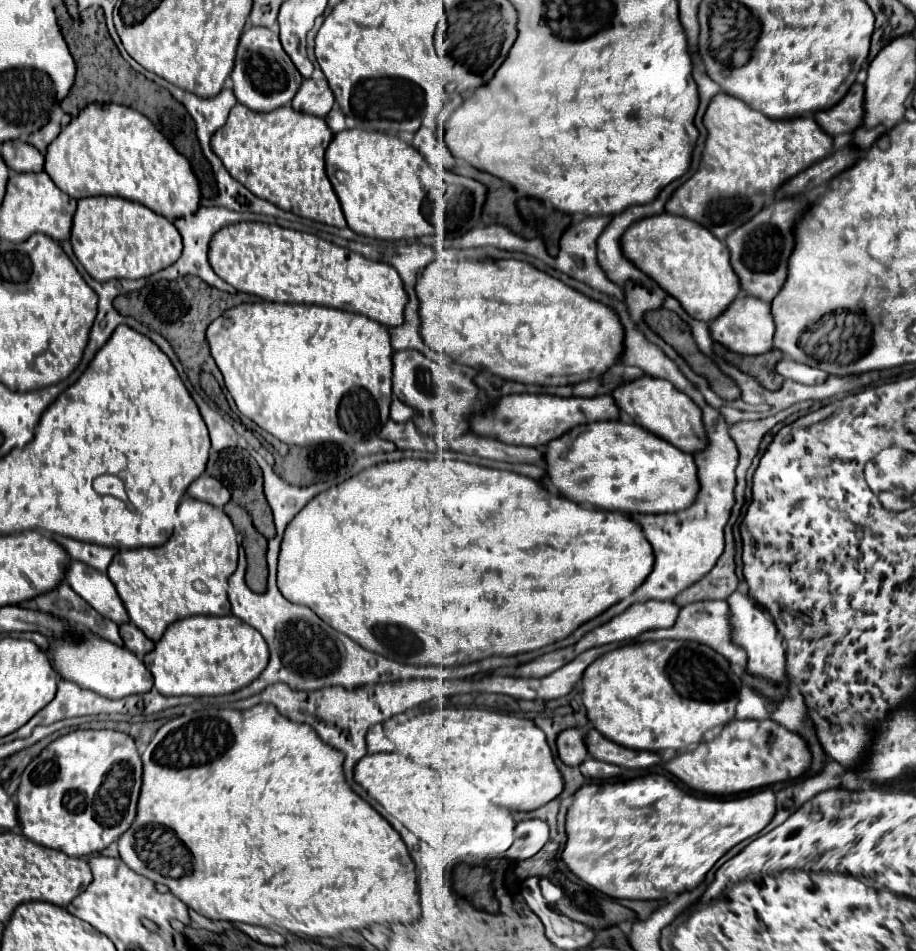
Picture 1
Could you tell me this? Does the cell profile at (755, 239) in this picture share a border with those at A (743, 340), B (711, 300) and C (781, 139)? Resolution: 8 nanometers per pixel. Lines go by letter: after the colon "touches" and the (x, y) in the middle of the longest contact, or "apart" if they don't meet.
A: touches (756, 297)
B: touches (732, 267)
C: touches (749, 218)

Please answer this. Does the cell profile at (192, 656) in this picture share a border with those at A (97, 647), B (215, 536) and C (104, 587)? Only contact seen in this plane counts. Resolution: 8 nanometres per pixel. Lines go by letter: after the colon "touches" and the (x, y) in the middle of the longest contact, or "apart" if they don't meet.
A: touches (149, 671)
B: touches (191, 615)
C: apart

